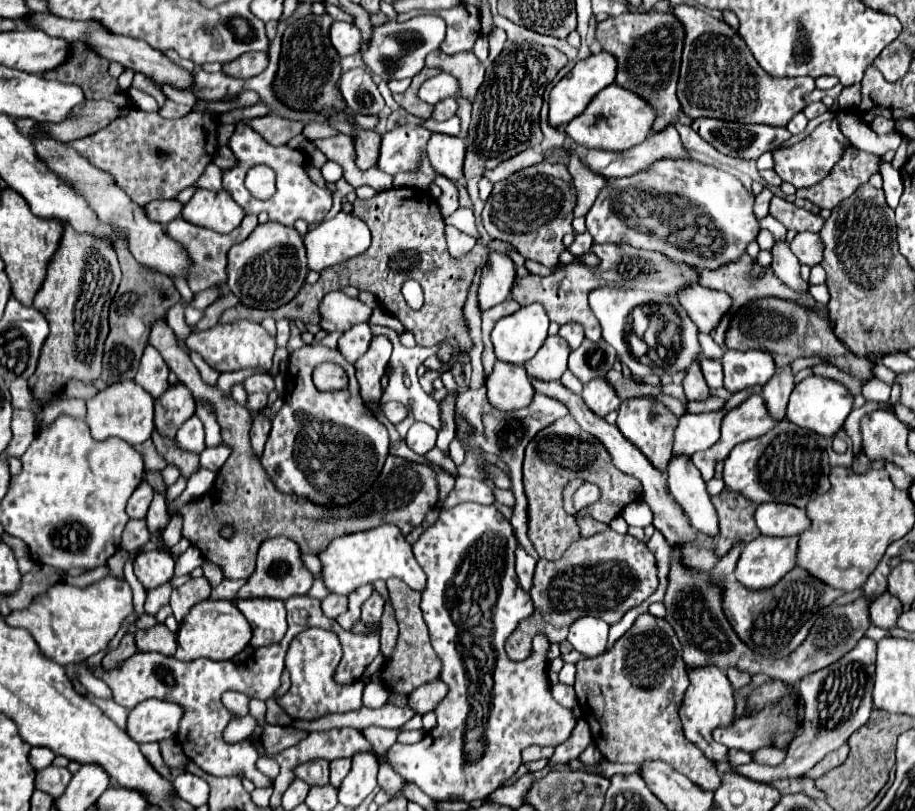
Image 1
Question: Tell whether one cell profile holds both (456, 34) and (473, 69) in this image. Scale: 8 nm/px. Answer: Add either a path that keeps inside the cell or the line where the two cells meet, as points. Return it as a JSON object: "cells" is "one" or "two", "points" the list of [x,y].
{"cells":"two","points":[[439,49],[448,55],[463,53],[464,51],[471,51]]}

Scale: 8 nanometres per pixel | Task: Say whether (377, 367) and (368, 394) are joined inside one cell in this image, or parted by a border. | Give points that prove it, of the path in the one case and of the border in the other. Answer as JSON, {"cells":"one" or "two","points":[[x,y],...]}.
{"cells":"one","points":[[376,374],[367,393]]}

